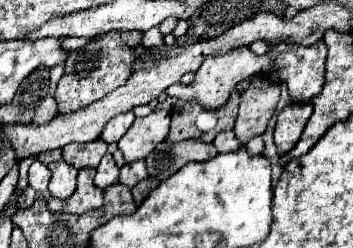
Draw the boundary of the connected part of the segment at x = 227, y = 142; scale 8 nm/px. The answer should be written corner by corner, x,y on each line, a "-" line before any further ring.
226,130
226,132
218,134
218,136
214,138
212,144
216,146
218,152
230,152
230,150
238,150
238,148
242,148
242,142
238,142
238,138
234,136
232,130

